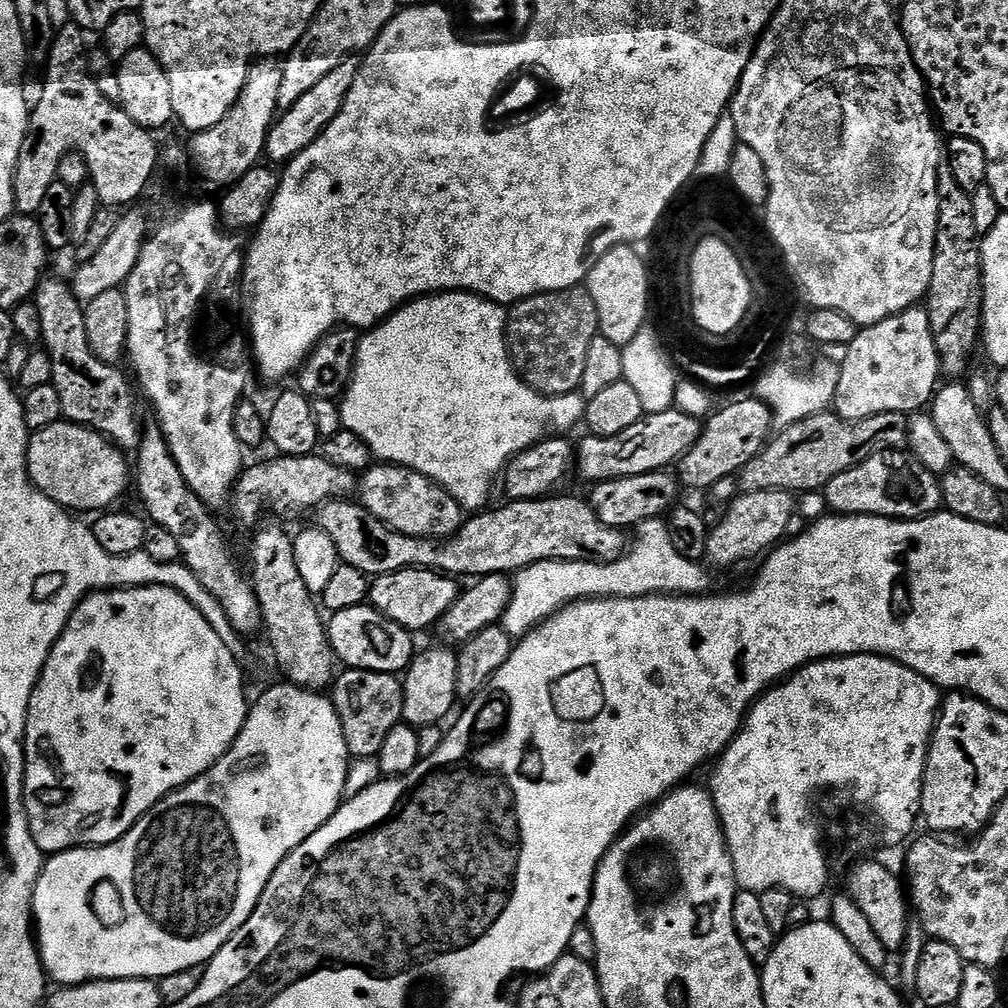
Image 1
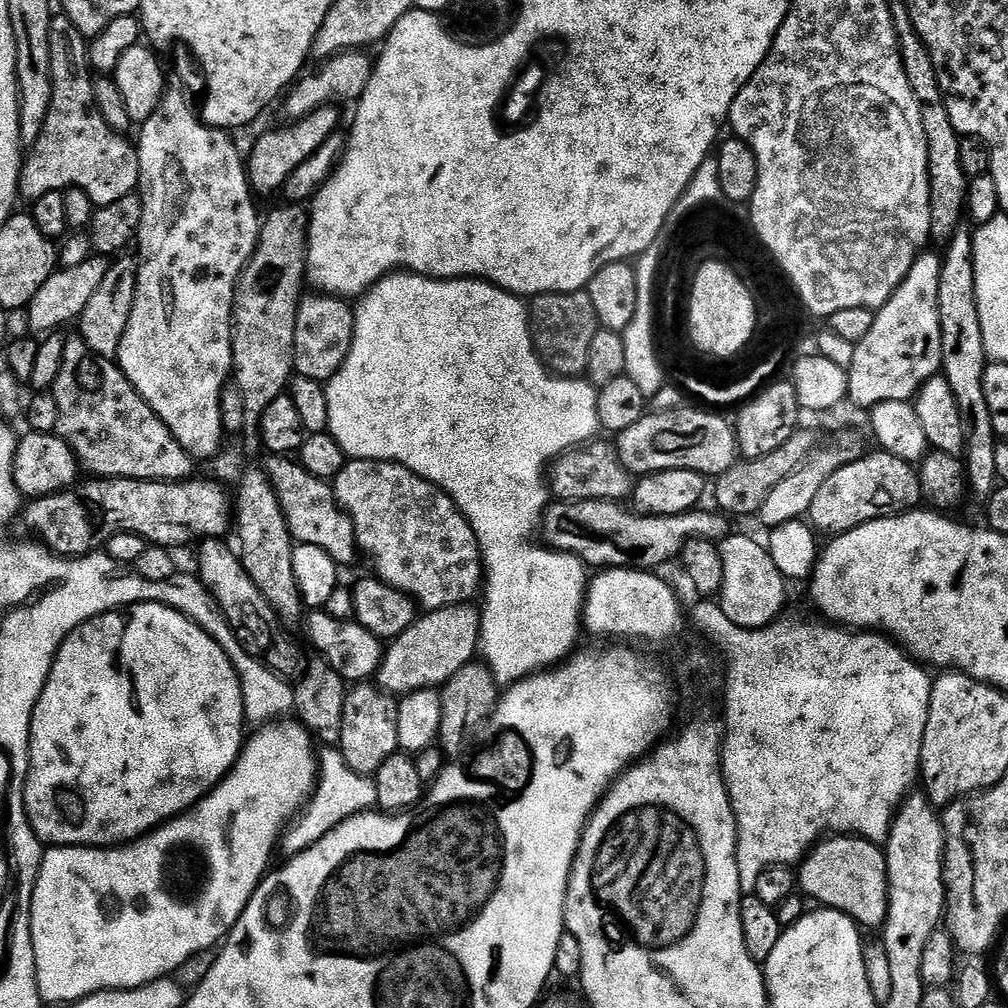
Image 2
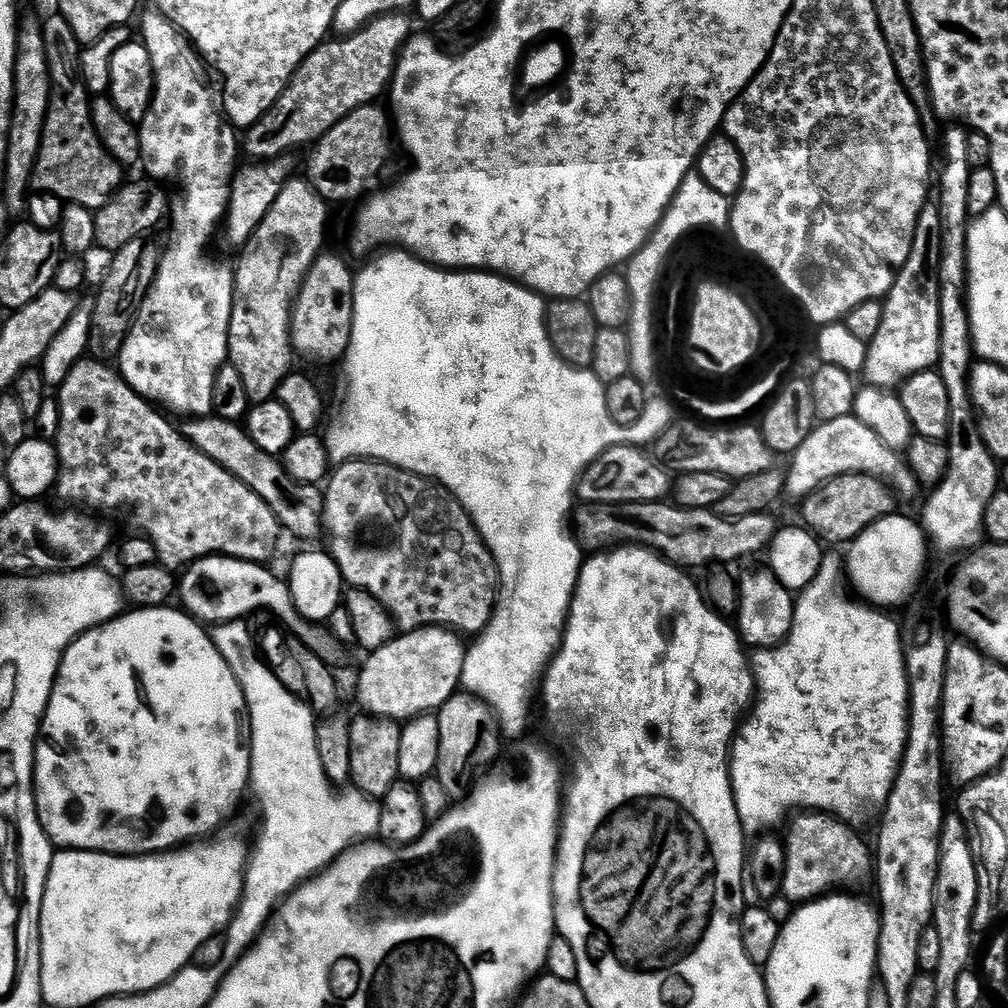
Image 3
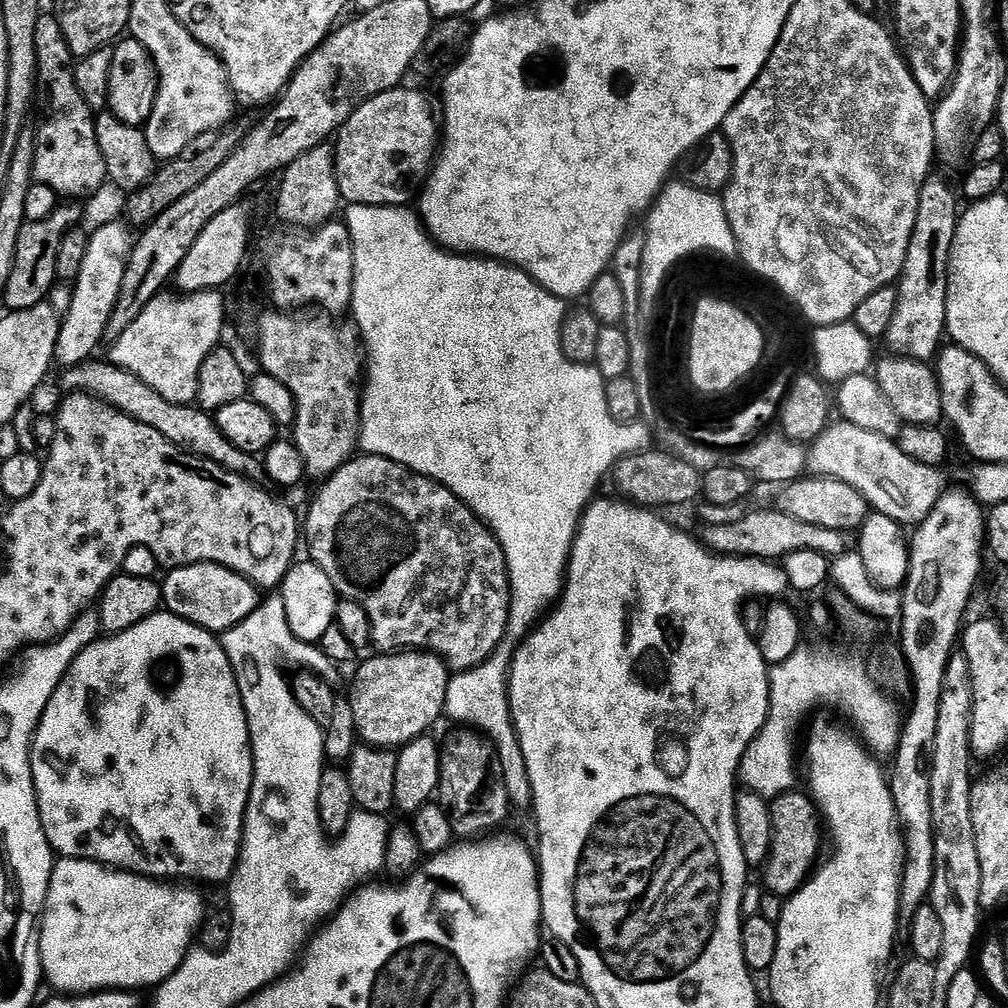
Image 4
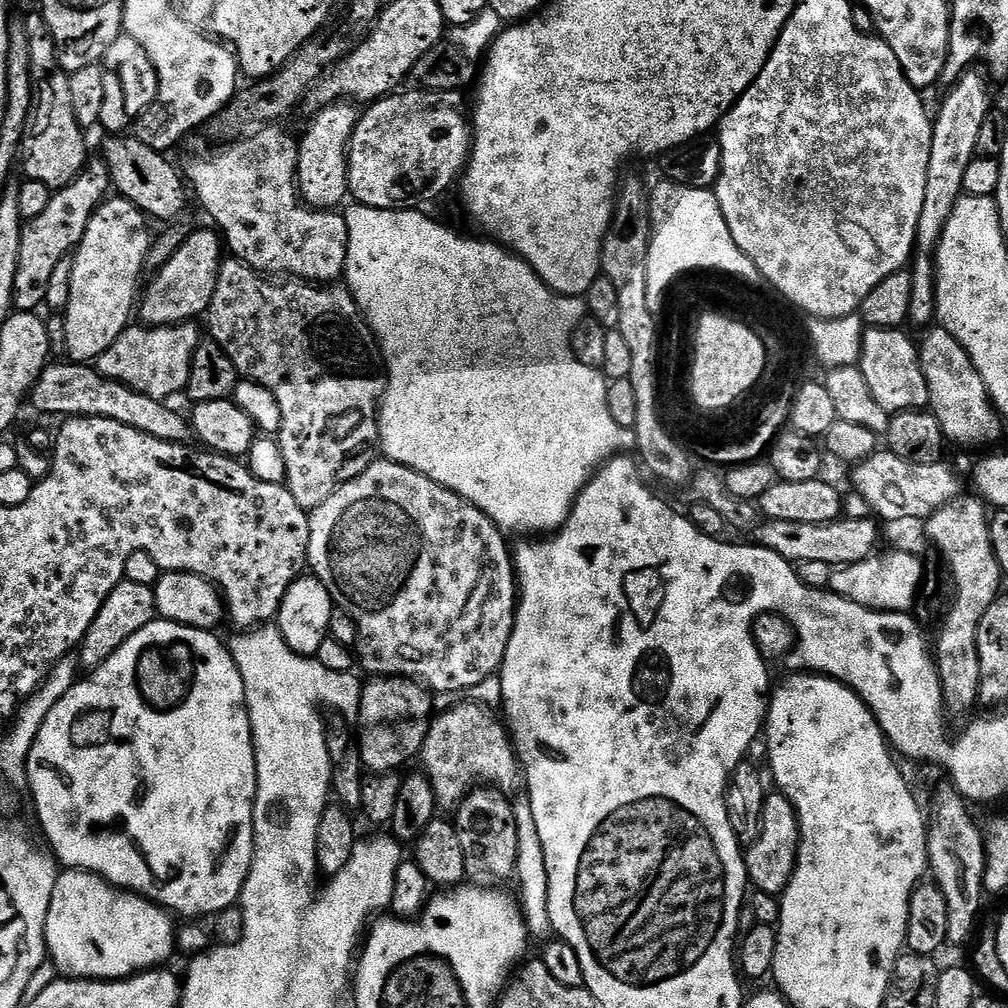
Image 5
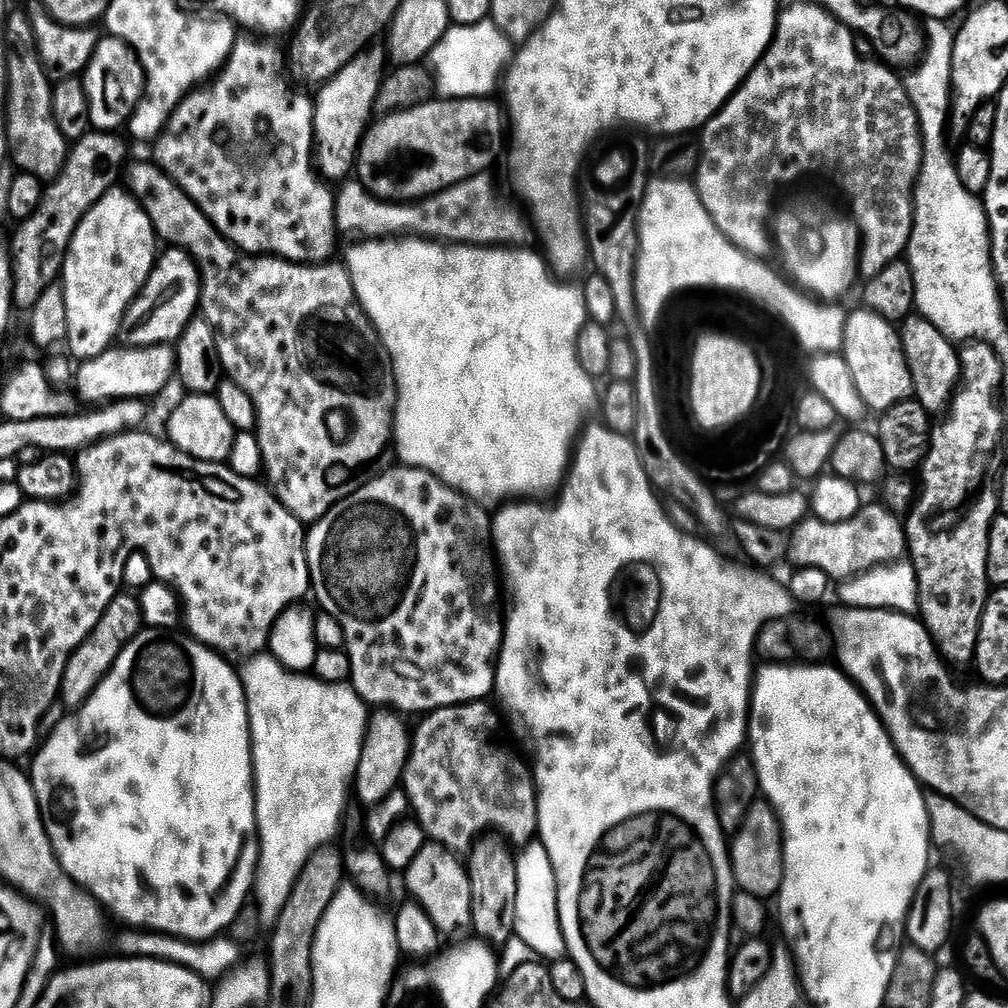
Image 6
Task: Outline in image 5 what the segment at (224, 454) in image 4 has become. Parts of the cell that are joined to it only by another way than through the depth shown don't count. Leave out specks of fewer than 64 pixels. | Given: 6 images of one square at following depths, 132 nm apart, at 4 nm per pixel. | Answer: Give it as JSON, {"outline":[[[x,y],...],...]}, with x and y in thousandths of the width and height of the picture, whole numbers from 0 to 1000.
{"outline":[[[63,359],[63,361],[49,360],[44,370],[36,376],[30,390],[30,401],[40,409],[49,409],[59,415],[73,413],[96,413],[109,415],[113,419],[121,419],[133,427],[141,427],[161,438],[186,441],[191,436],[190,422],[183,417],[170,405],[170,400],[154,397],[140,389],[134,389],[116,377],[110,377],[96,369],[94,364],[87,361]]]}

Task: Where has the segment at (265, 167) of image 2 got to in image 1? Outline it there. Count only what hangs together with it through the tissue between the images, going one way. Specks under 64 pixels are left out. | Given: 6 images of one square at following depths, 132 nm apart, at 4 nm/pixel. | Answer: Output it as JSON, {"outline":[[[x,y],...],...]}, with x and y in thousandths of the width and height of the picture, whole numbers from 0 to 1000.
{"outline":[[[356,55],[344,56],[342,60],[335,62],[335,65],[331,65],[331,69],[327,69],[327,73],[321,74],[307,91],[300,93],[300,97],[296,97],[296,101],[292,101],[292,105],[281,108],[275,114],[266,131],[262,146],[262,155],[270,158],[271,160],[267,160],[271,164],[285,164],[286,160],[291,159],[296,153],[300,153],[300,149],[304,149],[304,145],[308,145],[308,141],[315,138],[319,129],[323,129],[323,125],[327,125],[327,121],[331,121],[331,117],[335,117],[335,109],[339,109],[339,105],[343,101],[343,93],[347,93],[347,85],[351,85],[351,77],[355,77],[358,63]]]}

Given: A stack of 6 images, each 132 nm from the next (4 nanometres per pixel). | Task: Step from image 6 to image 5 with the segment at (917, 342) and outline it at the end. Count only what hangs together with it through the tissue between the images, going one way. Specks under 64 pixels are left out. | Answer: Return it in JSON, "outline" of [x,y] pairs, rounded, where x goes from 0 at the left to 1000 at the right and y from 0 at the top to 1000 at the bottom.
{"outline":[[[925,323],[918,329],[921,330],[917,333],[917,341],[915,337],[912,342],[913,362],[919,375],[923,407],[931,415],[931,423],[935,423],[938,438],[961,440],[964,444],[971,440],[986,439],[995,431],[998,421],[980,393],[978,383],[964,362],[963,355],[937,325]]]}

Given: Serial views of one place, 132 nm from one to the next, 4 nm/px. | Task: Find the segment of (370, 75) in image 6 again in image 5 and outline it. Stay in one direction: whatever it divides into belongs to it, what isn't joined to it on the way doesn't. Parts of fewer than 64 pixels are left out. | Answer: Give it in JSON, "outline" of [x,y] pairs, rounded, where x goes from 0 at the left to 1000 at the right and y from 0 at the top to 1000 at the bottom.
{"outline":[[[335,99],[332,103],[324,103],[322,107],[316,108],[311,115],[313,116],[311,117],[310,124],[303,129],[302,136],[299,134],[296,139],[294,185],[298,188],[298,196],[303,203],[333,208],[346,193],[345,146],[357,119],[357,111],[352,102]]]}

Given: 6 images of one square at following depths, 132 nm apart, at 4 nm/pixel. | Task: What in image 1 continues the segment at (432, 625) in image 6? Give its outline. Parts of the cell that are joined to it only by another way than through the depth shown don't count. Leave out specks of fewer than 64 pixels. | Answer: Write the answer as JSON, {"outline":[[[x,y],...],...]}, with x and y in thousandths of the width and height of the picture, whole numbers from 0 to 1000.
{"outline":[[[384,458],[374,459],[356,473],[355,496],[363,507],[371,510],[371,514],[392,528],[404,532],[422,532],[424,536],[449,532],[462,515],[456,499],[441,484],[411,466]]]}

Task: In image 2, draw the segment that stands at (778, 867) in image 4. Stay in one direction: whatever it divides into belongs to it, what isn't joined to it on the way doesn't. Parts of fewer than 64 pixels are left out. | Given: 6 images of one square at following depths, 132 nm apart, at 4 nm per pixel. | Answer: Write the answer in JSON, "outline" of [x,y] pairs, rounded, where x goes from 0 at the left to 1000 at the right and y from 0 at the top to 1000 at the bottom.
{"outline":[[[829,827],[824,831],[817,831],[810,840],[798,850],[792,861],[792,881],[799,890],[807,889],[811,898],[826,901],[838,905],[843,912],[849,914],[854,922],[876,922],[881,914],[881,860],[879,859],[879,845],[872,837],[864,837],[853,829]]]}

